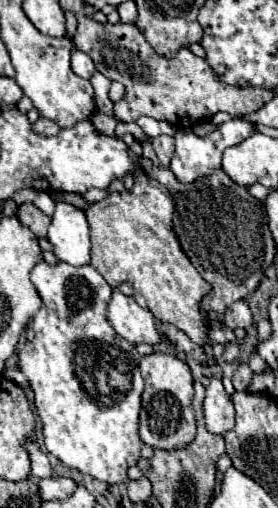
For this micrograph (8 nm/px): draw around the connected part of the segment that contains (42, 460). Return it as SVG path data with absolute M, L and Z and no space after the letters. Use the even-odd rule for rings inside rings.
M25 440L23 448L25 448L25 452L29 454L29 460L31 460L31 476L33 478L49 478L51 476L51 464L49 464L49 458L39 450L37 442Z

